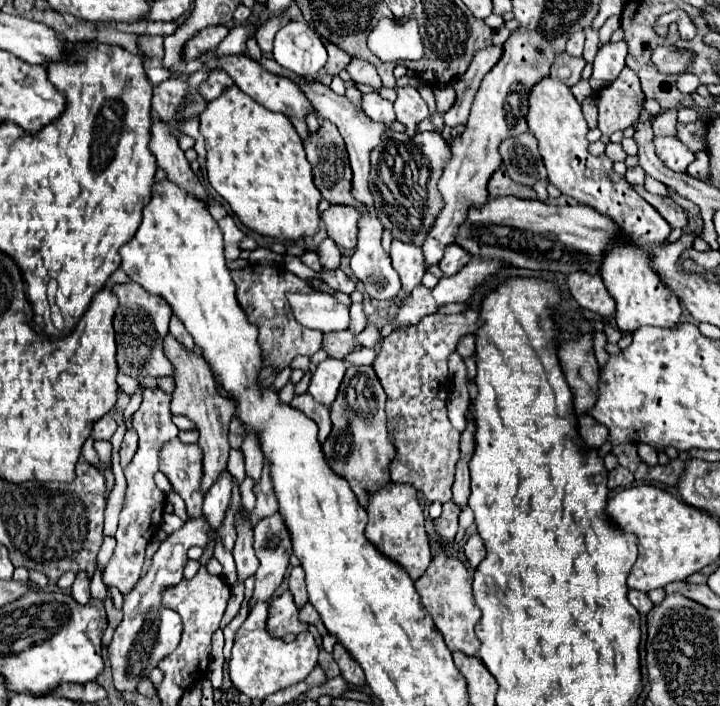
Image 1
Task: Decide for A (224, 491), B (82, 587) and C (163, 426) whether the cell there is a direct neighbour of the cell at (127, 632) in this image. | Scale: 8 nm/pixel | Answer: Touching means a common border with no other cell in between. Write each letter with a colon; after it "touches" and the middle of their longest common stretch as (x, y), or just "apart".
A: touches (205, 519)
B: apart
C: touches (135, 585)

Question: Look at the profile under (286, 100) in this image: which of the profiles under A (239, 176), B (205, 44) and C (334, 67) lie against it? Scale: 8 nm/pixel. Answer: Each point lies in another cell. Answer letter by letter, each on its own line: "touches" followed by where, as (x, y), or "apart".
A: touches (260, 104)
B: touches (199, 56)
C: apart

